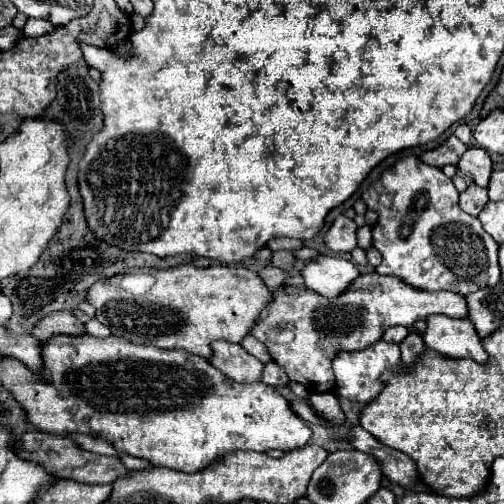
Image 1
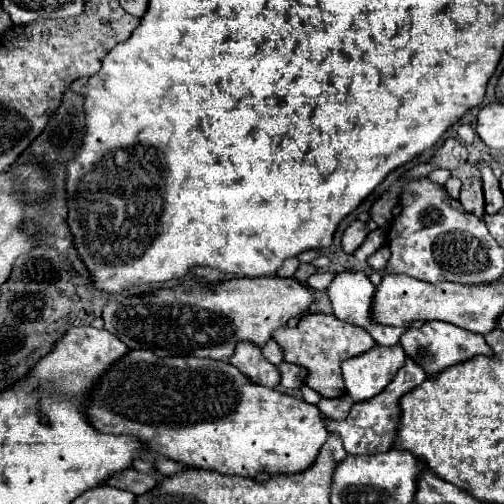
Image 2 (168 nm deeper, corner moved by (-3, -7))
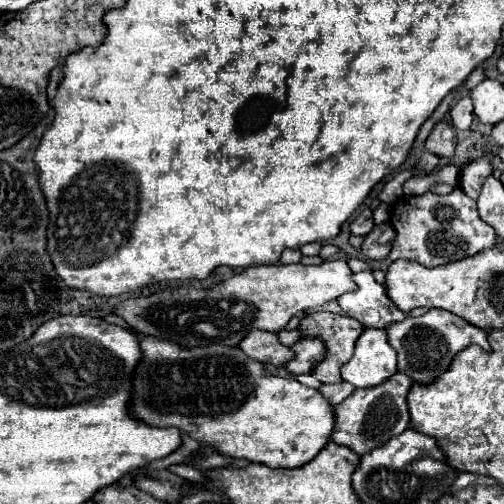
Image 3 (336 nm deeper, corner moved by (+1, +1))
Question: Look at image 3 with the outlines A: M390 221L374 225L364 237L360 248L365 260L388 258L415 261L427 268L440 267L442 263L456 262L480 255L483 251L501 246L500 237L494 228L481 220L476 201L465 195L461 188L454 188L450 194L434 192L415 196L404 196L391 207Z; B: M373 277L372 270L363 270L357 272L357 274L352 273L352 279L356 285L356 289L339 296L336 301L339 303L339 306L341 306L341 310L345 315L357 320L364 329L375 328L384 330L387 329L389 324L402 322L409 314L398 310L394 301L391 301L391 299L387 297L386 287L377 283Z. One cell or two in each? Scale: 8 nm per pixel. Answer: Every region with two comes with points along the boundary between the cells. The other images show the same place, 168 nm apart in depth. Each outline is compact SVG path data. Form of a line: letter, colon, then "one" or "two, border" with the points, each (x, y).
A: two, border (390, 221), (389, 223), (393, 228), (394, 235), (388, 256)
B: one

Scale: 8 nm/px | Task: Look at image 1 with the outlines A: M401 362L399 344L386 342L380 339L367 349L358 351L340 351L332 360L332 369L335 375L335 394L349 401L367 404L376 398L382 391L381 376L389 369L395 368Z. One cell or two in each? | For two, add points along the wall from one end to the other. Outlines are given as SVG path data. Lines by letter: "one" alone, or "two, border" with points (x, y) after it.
A: one

